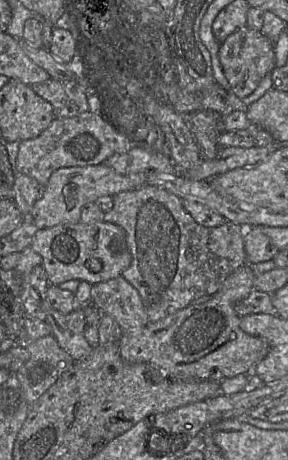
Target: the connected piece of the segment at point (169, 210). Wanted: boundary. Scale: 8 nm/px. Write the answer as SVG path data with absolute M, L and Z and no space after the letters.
M144 185L139 188L127 191L121 191L113 196L113 207L104 213L103 220L116 224L124 229L126 233L126 248L132 256L132 263L122 276L139 292L141 301L144 305L149 322L157 322L183 308L191 305L191 302L204 295L214 295L222 286L226 278L246 263L246 253L244 246L245 229L243 226L225 221L223 224L213 228L207 228L198 224L193 217L184 209L182 199L156 185Z

